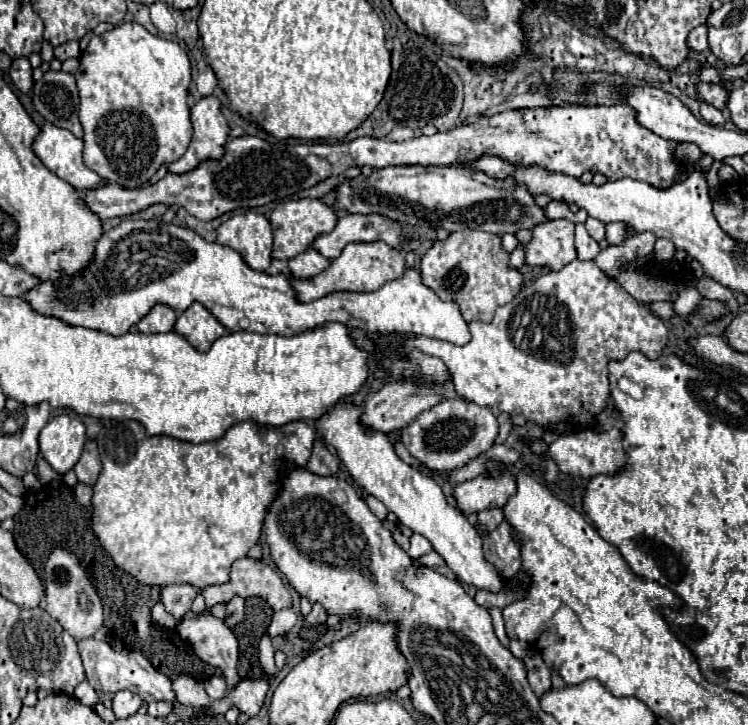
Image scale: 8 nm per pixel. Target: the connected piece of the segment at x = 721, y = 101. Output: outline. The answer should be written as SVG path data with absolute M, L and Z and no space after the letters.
M697 82L697 96L699 100L713 104L715 108L723 110L727 104L727 90L719 84L705 84L705 82Z

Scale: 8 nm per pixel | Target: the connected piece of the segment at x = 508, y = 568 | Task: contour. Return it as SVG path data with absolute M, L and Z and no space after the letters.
M501 522L489 536L483 538L483 552L485 560L491 562L505 578L513 578L521 568L521 554L511 538L507 522Z

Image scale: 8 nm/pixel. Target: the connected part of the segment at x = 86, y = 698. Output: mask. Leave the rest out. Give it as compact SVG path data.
M83 680L77 688L75 688L75 692L73 692L73 696L81 702L81 704L85 704L85 706L93 706L97 700L99 700L99 696L97 696L97 692L89 686L89 682L87 680Z

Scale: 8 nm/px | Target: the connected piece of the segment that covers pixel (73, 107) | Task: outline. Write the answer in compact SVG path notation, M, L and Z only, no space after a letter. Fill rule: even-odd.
M49 70L33 84L33 106L51 124L83 136L79 122L79 92L75 76L63 70Z

